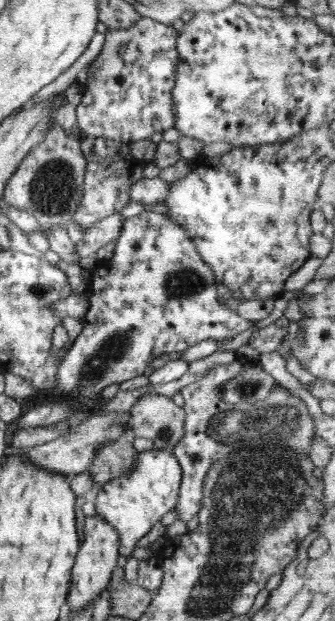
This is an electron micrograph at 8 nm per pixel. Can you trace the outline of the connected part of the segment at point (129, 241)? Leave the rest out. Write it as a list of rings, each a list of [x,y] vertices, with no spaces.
[[[144,211],[125,219],[113,256],[106,261],[105,268],[97,267],[90,275],[89,307],[81,319],[83,330],[58,365],[57,384],[47,390],[47,394],[55,399],[69,400],[83,410],[84,415],[88,412],[87,402],[101,396],[103,388],[143,375],[145,367],[164,352],[183,352],[207,339],[227,342],[256,323],[241,318],[223,299],[217,299],[213,271],[197,254],[189,234],[167,215]]]

